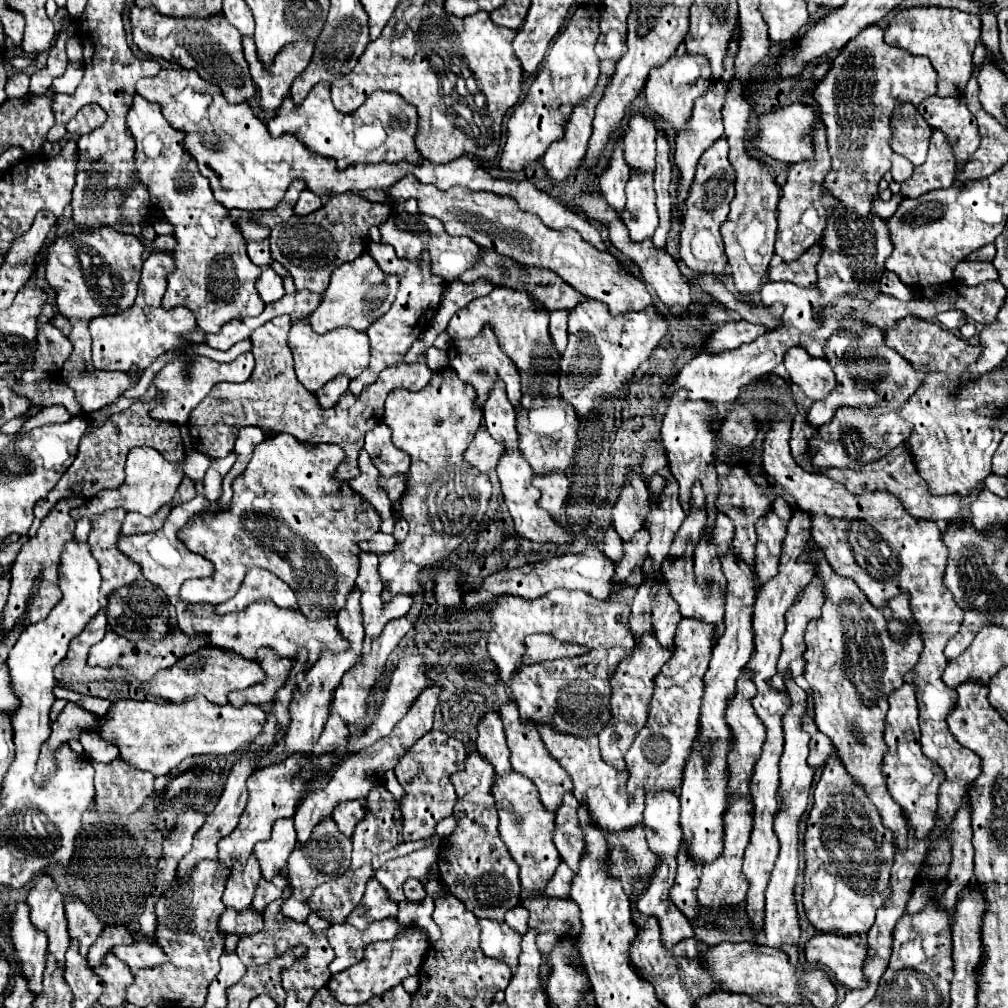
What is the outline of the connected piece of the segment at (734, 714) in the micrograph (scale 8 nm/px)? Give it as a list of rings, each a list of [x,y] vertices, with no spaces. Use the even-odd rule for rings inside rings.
[[[744,669],[744,673],[738,679],[738,687],[736,687],[736,697],[730,701],[728,705],[728,723],[732,725],[732,733],[734,733],[734,745],[728,753],[728,773],[730,773],[730,783],[728,783],[728,795],[730,797],[748,797],[748,773],[752,773],[752,765],[756,763],[756,757],[760,757],[760,749],[762,749],[762,741],[764,741],[764,725],[760,723],[760,719],[756,717],[750,699],[756,695],[756,687],[750,679],[748,669]]]

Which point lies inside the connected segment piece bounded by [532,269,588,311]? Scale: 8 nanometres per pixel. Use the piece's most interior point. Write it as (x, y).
(556, 295)

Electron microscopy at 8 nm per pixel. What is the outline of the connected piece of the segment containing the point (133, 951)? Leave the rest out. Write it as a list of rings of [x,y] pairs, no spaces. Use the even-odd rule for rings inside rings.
[[[146,941],[122,945],[112,951],[114,951],[114,955],[118,955],[122,961],[128,963],[132,973],[136,973],[138,969],[144,969],[144,967],[156,967],[168,959],[166,953],[156,943],[146,943]]]

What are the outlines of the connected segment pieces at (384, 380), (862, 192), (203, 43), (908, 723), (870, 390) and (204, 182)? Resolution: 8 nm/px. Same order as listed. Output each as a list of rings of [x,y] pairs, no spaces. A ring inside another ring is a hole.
[[[274,317],[272,321],[268,321],[266,325],[262,325],[252,333],[250,341],[252,341],[252,355],[256,359],[256,367],[250,379],[244,383],[214,385],[210,393],[200,401],[200,405],[192,409],[188,417],[192,447],[198,453],[204,453],[212,459],[226,457],[234,449],[238,429],[254,425],[264,429],[266,435],[290,433],[298,439],[306,439],[308,443],[340,445],[350,463],[342,461],[342,467],[332,477],[336,477],[336,481],[346,481],[352,477],[352,465],[358,465],[358,449],[364,445],[364,435],[382,421],[384,401],[388,393],[398,387],[420,391],[430,381],[432,371],[426,367],[424,357],[420,357],[412,365],[398,363],[394,367],[384,369],[378,375],[376,383],[368,385],[358,397],[346,391],[344,397],[340,397],[340,401],[336,403],[336,407],[322,409],[314,393],[308,393],[308,389],[304,389],[304,385],[300,385],[300,381],[296,379],[292,353],[286,345],[288,331],[290,331],[290,319],[288,323],[284,321],[280,323],[280,317]]]
[[[878,25],[858,33],[834,59],[830,73],[816,87],[814,99],[822,109],[822,121],[828,133],[828,153],[832,157],[830,173],[822,189],[832,193],[840,205],[830,213],[824,237],[820,239],[822,255],[816,265],[818,289],[822,291],[818,309],[836,305],[842,295],[858,295],[874,301],[880,295],[880,277],[884,261],[894,245],[890,241],[886,219],[872,213],[872,201],[878,195],[878,181],[890,171],[890,117],[896,99],[920,105],[936,93],[936,71],[928,57],[908,55],[884,41],[884,29]]]
[[[156,13],[154,33],[158,37],[158,51],[152,49],[152,39],[140,39],[140,41],[134,39],[134,43],[150,55],[166,59],[170,63],[178,63],[184,69],[198,71],[198,75],[202,79],[216,83],[224,91],[228,103],[242,103],[242,101],[250,101],[254,97],[256,85],[250,77],[248,63],[242,53],[240,33],[236,27],[228,25],[224,13],[220,13],[220,17],[212,17],[212,21],[170,19],[170,17]]]
[[[902,685],[888,697],[890,709],[886,715],[884,741],[888,745],[888,753],[884,757],[884,779],[888,783],[888,791],[894,801],[902,807],[908,823],[916,831],[916,839],[926,839],[936,821],[938,809],[938,789],[944,783],[944,771],[932,763],[920,749],[920,727],[918,727],[918,703],[916,691],[912,685]]]
[[[870,323],[864,325],[864,335],[852,335],[848,331],[840,331],[832,335],[824,349],[824,359],[834,369],[836,387],[824,401],[816,401],[810,407],[808,421],[814,427],[820,427],[826,421],[830,421],[834,411],[842,405],[868,407],[874,409],[874,413],[888,413],[892,409],[900,409],[924,379],[922,371],[916,371],[894,349],[886,347],[880,329]]]
[[[134,95],[134,103],[128,111],[128,129],[136,141],[136,169],[140,173],[142,183],[146,185],[148,193],[150,193],[150,201],[154,207],[158,207],[166,221],[174,227],[174,239],[176,239],[176,247],[172,251],[168,251],[174,259],[174,271],[168,273],[166,283],[166,295],[162,299],[164,309],[174,309],[174,307],[186,307],[194,313],[198,327],[204,333],[218,333],[220,327],[224,323],[228,323],[234,317],[256,317],[264,311],[264,301],[258,297],[256,293],[256,279],[260,277],[260,267],[252,265],[248,253],[246,253],[246,245],[244,245],[244,237],[240,235],[240,231],[236,229],[236,225],[232,223],[232,219],[228,217],[228,209],[224,209],[224,205],[220,205],[214,195],[212,189],[208,185],[208,179],[200,175],[196,161],[184,151],[184,133],[172,129],[172,125],[164,119],[160,105],[156,103],[148,103],[144,97]]]

